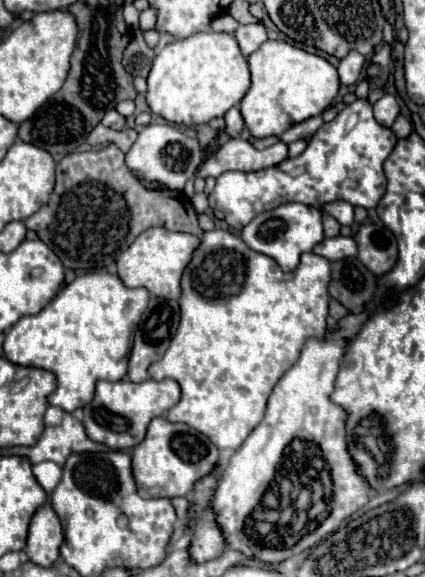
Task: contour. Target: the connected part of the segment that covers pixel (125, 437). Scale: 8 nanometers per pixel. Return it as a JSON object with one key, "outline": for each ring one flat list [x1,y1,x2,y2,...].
{"outline":[[128,380,120,382,98,382,96,394,90,404,84,406,84,428,88,432,88,438,100,444,106,444,112,450,126,450,140,440,144,440,146,426,152,418,162,416,180,400,180,386,176,380,146,380,140,384,132,384]]}

